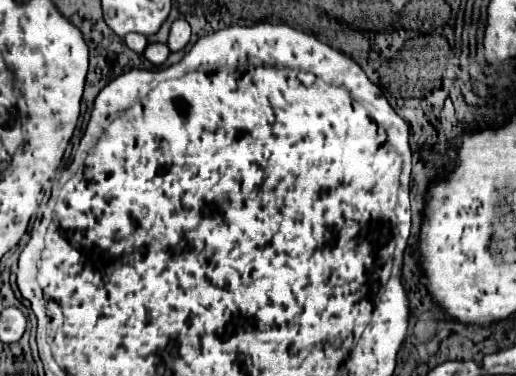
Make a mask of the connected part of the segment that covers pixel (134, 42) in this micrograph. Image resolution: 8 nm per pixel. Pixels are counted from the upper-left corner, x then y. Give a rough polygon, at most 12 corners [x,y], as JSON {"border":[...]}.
{"border":[[128,34],[124,42],[128,48],[142,54],[146,44],[146,36]]}

